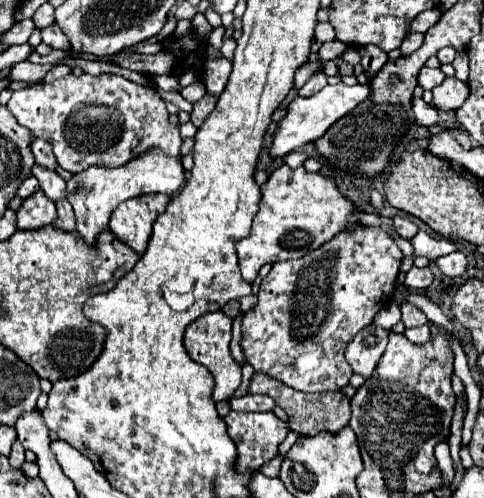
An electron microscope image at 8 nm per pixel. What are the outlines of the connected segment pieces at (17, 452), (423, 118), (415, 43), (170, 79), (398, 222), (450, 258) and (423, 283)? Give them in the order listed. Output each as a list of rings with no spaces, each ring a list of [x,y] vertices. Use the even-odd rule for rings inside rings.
[[[16,441],[12,445],[12,453],[10,453],[8,461],[10,461],[12,469],[20,469],[22,467],[22,463],[24,463],[24,447],[20,447],[20,441]]]
[[[416,97],[412,105],[414,105],[414,115],[418,125],[424,125],[424,127],[438,125],[438,109],[434,105],[428,105],[424,103],[424,99],[416,99]]]
[[[408,33],[408,35],[406,35],[406,39],[404,39],[404,43],[400,45],[402,55],[410,55],[410,53],[414,53],[416,49],[420,49],[422,39],[424,39],[424,35],[422,35],[422,33]]]
[[[168,73],[168,75],[154,75],[158,87],[162,91],[174,91],[174,93],[180,93],[180,81],[178,81],[178,75],[174,73]]]
[[[394,217],[392,221],[394,221],[394,229],[396,229],[404,239],[412,239],[412,237],[416,235],[416,231],[418,231],[418,227],[416,227],[410,219],[406,219],[406,217]]]
[[[454,251],[454,253],[450,253],[450,255],[438,257],[434,263],[436,263],[436,267],[438,267],[444,275],[448,275],[448,277],[460,277],[460,275],[466,271],[466,265],[468,265],[466,255],[460,253],[460,251]]]
[[[412,267],[412,269],[406,273],[404,283],[406,283],[408,287],[412,287],[412,289],[426,289],[426,287],[430,287],[432,279],[434,279],[434,275],[432,275],[430,269]]]

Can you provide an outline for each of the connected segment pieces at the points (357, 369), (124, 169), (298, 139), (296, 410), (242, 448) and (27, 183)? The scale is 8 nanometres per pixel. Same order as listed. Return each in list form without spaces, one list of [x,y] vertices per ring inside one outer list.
[[[376,325],[364,327],[346,347],[346,361],[354,369],[354,373],[364,379],[372,377],[388,341],[388,331]]]
[[[146,151],[144,155],[128,161],[122,167],[104,169],[104,167],[90,167],[82,173],[76,173],[68,181],[68,195],[66,199],[72,203],[76,213],[76,231],[88,245],[94,245],[98,237],[108,231],[108,221],[112,211],[126,199],[164,193],[174,195],[180,185],[184,183],[184,167],[180,159],[168,159],[168,155],[160,155],[160,151]]]
[[[344,83],[338,85],[326,85],[322,91],[314,93],[312,97],[296,97],[290,107],[286,117],[280,119],[274,135],[272,135],[272,147],[270,147],[270,155],[272,157],[282,157],[294,149],[304,147],[310,141],[316,141],[320,135],[324,135],[328,131],[328,127],[338,121],[340,117],[344,117],[348,111],[352,111],[358,103],[362,103],[366,97],[370,95],[368,85],[354,85],[348,87]]]
[[[254,373],[250,381],[250,393],[266,393],[270,395],[278,407],[282,407],[290,415],[290,429],[300,435],[316,435],[320,431],[340,431],[348,425],[350,419],[350,399],[346,395],[338,393],[300,393],[268,375]]]
[[[230,411],[224,417],[226,425],[228,425],[228,435],[232,437],[232,441],[238,447],[238,471],[240,473],[250,473],[260,469],[260,465],[268,463],[276,453],[278,453],[278,445],[284,441],[286,433],[288,433],[288,425],[284,421],[280,421],[274,413],[238,413],[238,411]]]
[[[30,175],[30,177],[28,177],[28,179],[24,179],[24,183],[20,185],[20,189],[18,189],[18,197],[26,199],[26,197],[34,195],[38,189],[40,189],[40,185],[38,185],[38,179],[34,179],[34,177]]]

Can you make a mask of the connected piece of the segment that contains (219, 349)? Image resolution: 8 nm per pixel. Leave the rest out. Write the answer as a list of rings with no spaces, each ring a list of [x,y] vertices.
[[[214,311],[214,313],[206,313],[202,317],[198,317],[194,323],[188,325],[186,333],[184,333],[184,347],[188,351],[188,355],[210,369],[210,373],[214,375],[214,389],[212,389],[212,399],[214,401],[226,401],[232,399],[234,391],[240,385],[240,377],[242,377],[242,369],[240,365],[232,359],[230,355],[230,337],[232,337],[232,319],[228,315],[224,315],[222,311]]]

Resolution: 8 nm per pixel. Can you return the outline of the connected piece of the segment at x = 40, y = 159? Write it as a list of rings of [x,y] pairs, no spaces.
[[[34,139],[34,143],[32,143],[32,153],[34,153],[38,165],[42,165],[42,167],[46,167],[46,169],[52,169],[52,171],[58,167],[56,157],[54,157],[52,147],[50,147],[48,141],[44,141],[44,139]]]

